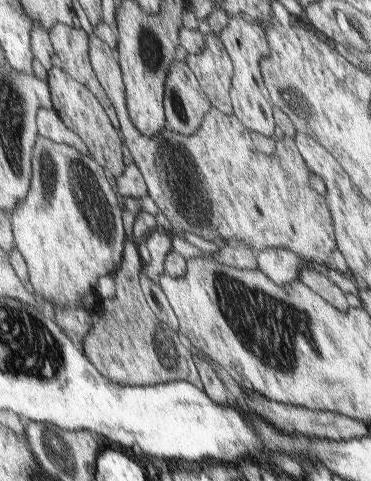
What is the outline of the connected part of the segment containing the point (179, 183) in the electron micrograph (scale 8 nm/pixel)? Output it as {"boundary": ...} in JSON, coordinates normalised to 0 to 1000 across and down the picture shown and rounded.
{"boundary":[[[243,77],[243,127],[313,225],[334,301],[350,312],[361,341],[377,351],[402,389],[402,405],[429,430],[426,439],[461,459],[464,484],[493,489],[493,482],[507,482],[588,511],[663,507],[695,524],[717,516],[782,516],[819,545],[844,543],[876,551],[889,543],[895,522],[911,518],[898,447],[879,407],[857,401],[836,380],[838,351],[806,312],[798,289],[776,283],[749,289],[744,318],[733,326],[717,324],[698,316],[677,272],[642,243],[609,239],[577,222],[553,239],[544,264],[520,283],[491,281],[464,264],[447,266],[437,277],[426,272],[410,285],[391,283],[361,260],[345,227],[342,181],[321,110],[307,110],[302,98],[264,77]]]}

